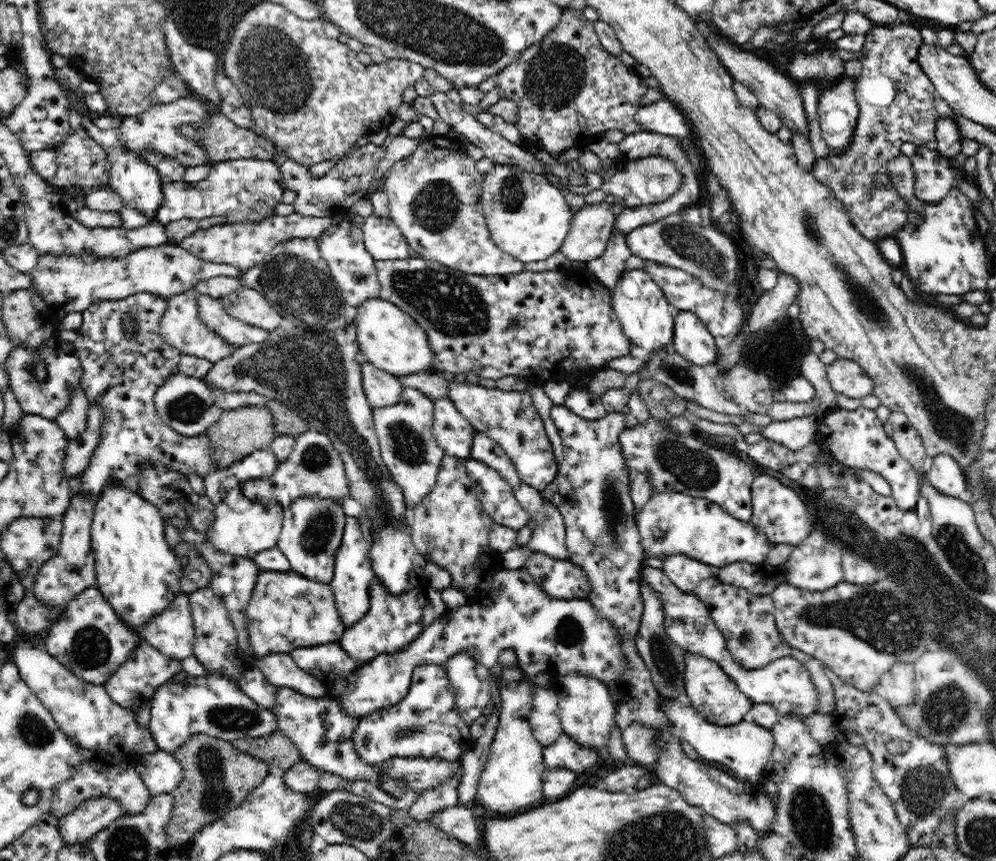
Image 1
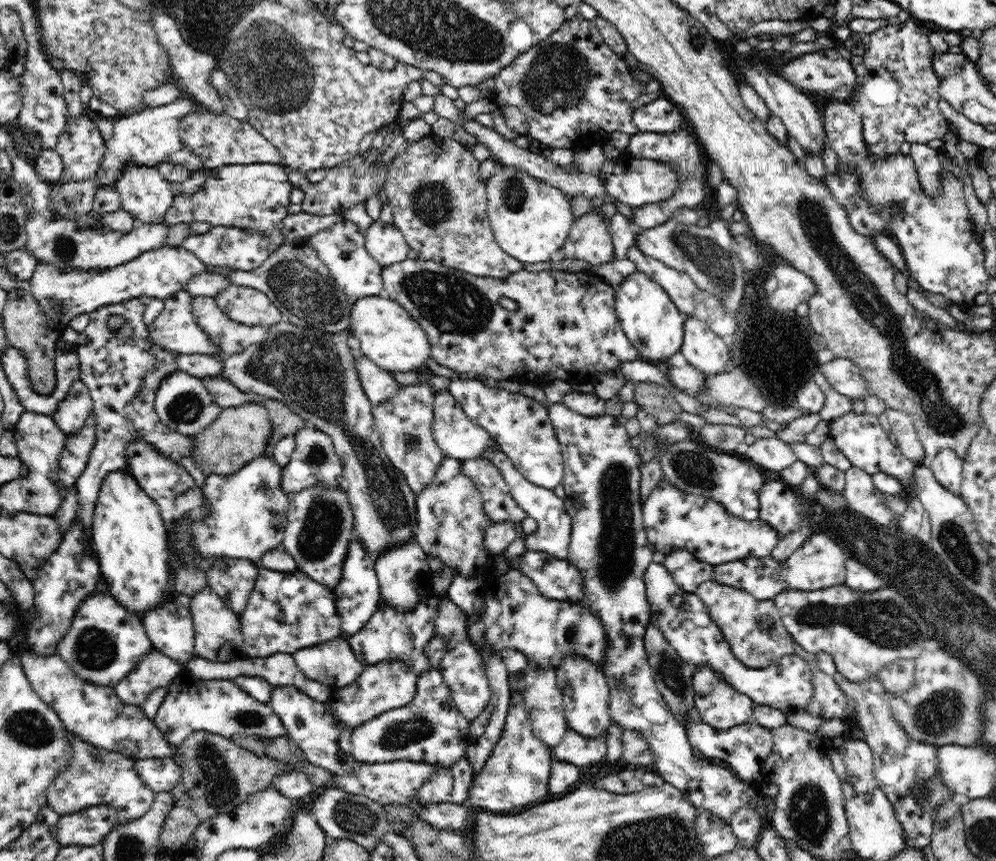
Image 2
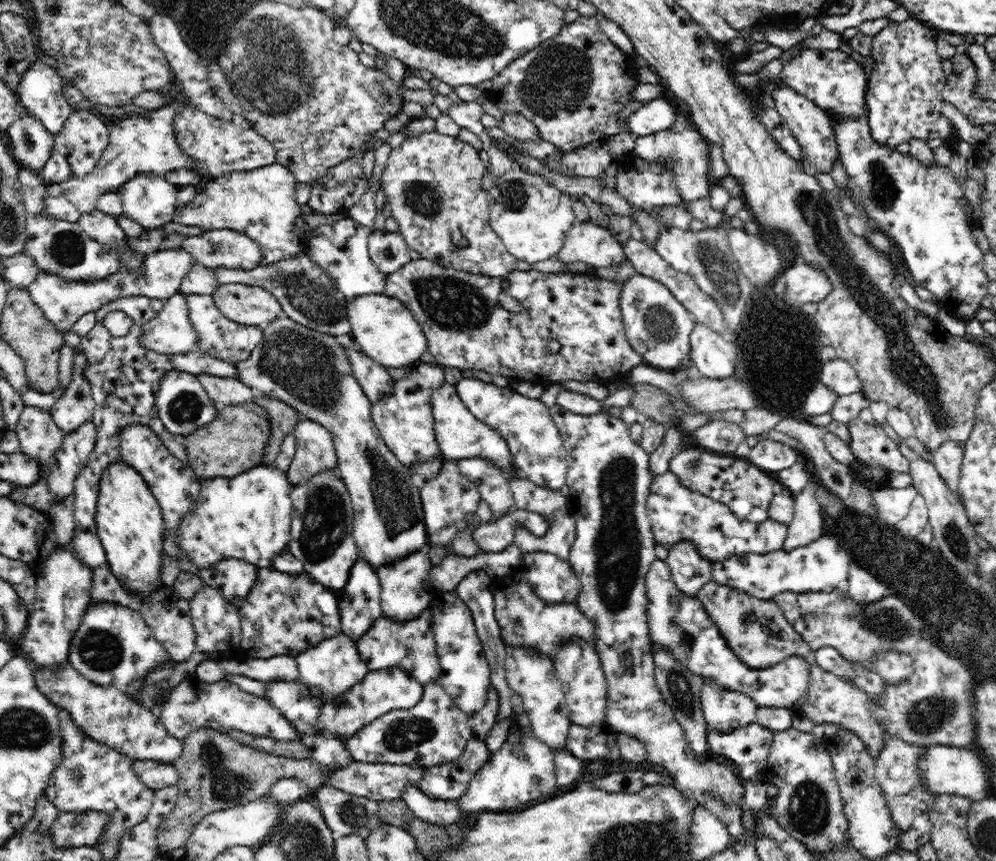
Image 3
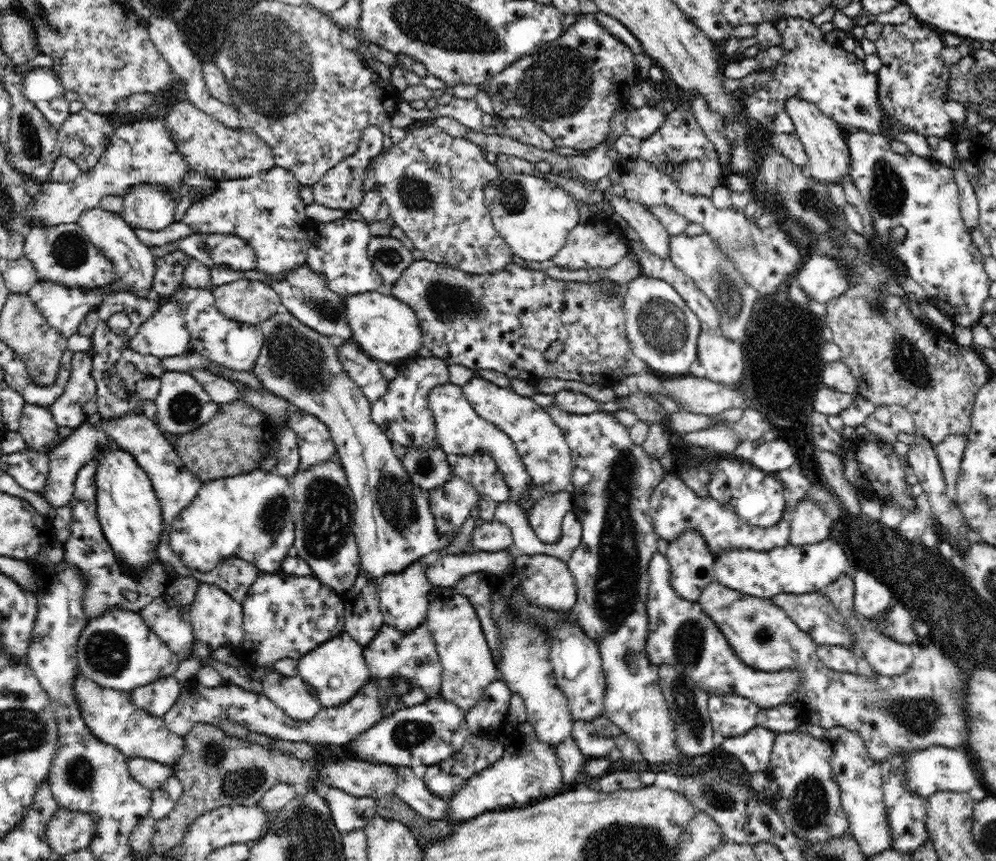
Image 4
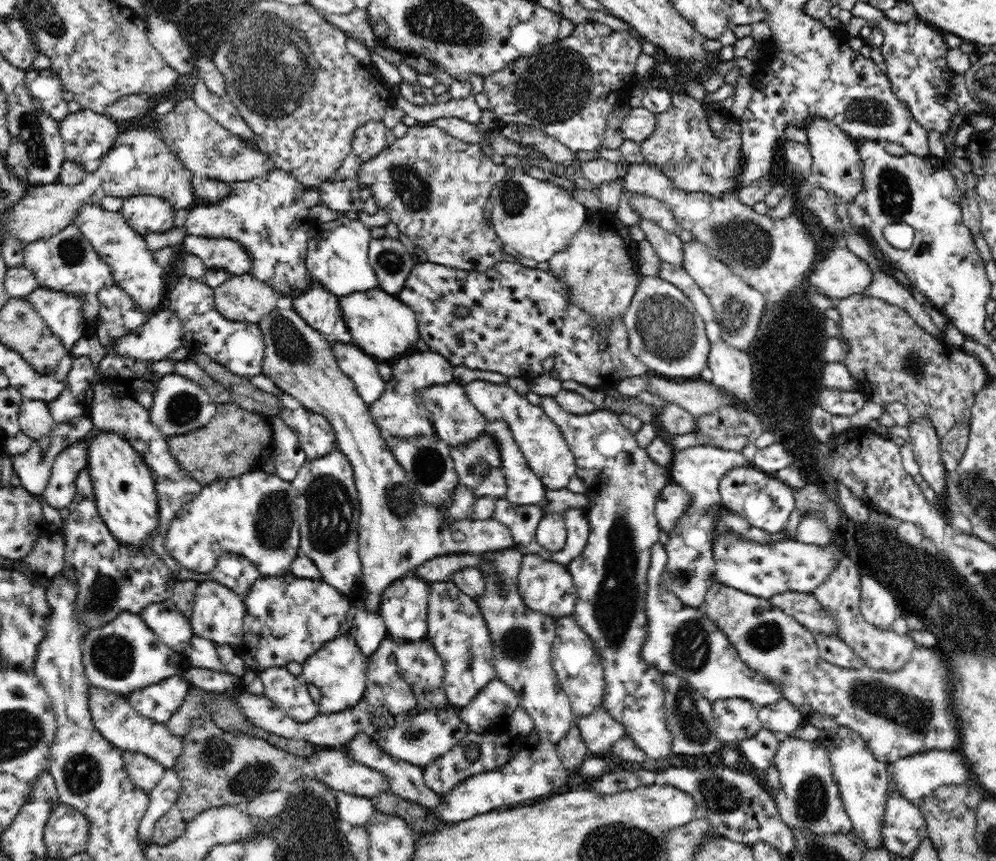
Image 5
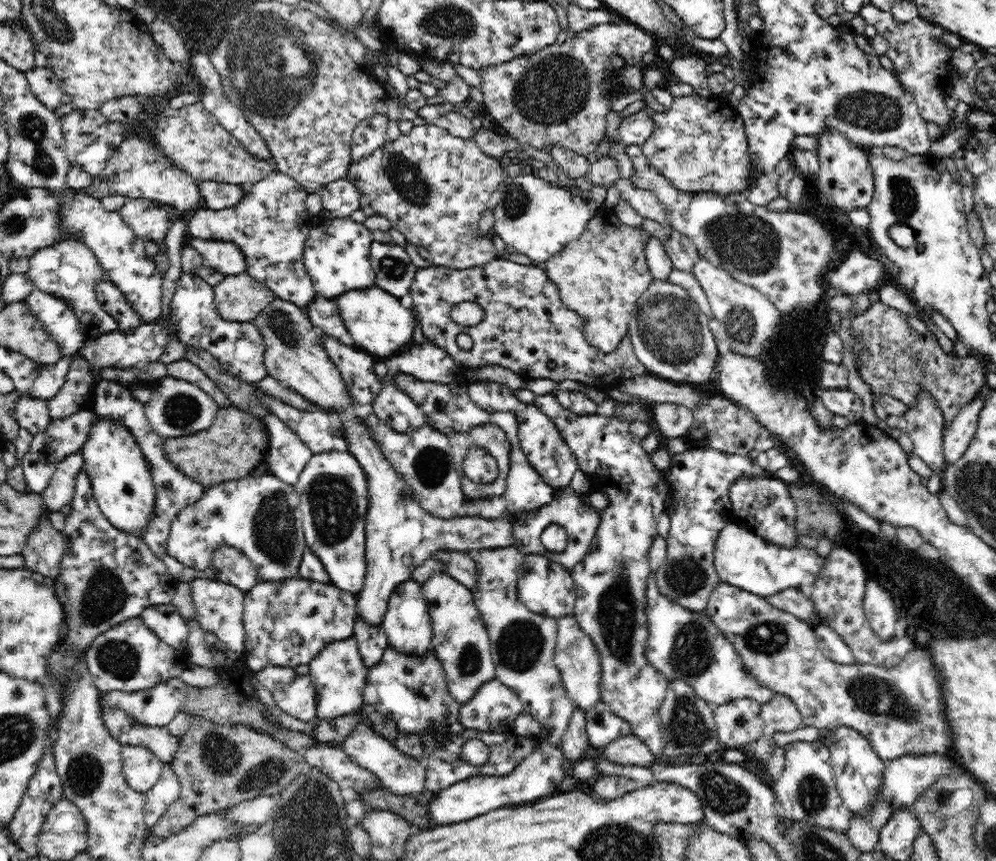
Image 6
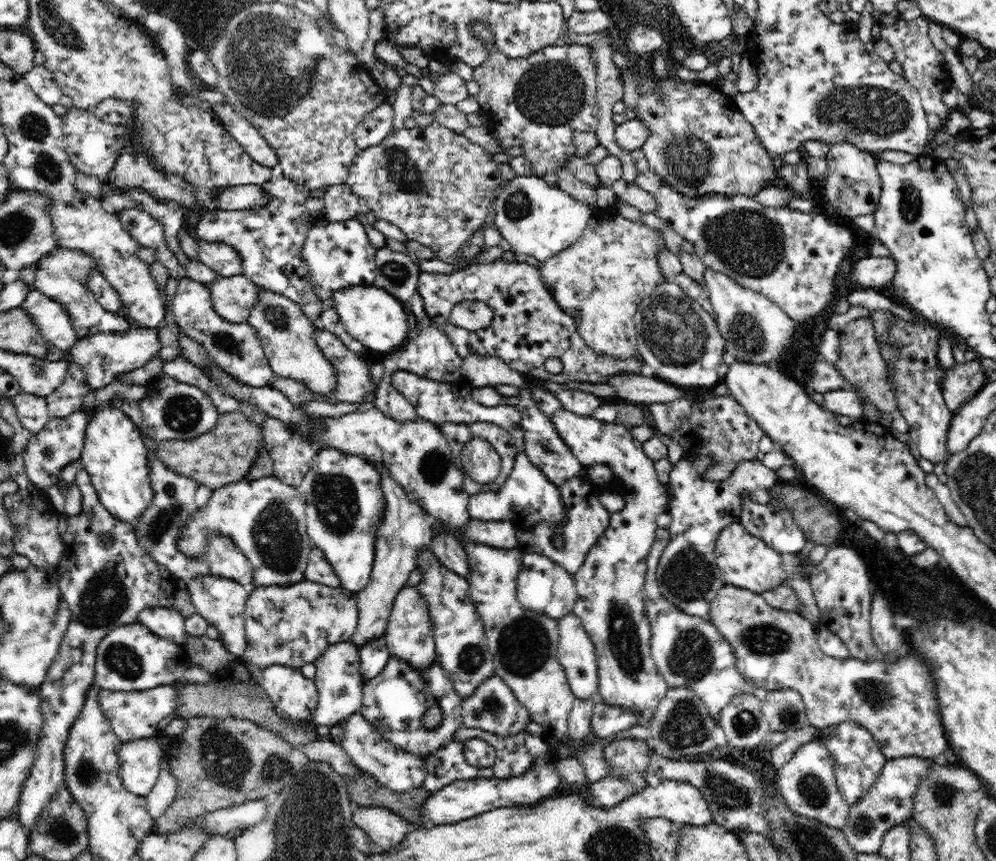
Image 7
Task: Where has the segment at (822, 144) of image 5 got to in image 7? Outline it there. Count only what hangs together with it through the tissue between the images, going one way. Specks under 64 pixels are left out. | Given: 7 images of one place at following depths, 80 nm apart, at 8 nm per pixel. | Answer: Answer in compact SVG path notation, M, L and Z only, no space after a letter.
M846 141L828 143L828 148L825 156L827 171L822 179L825 200L833 207L838 208L843 219L873 215L877 210L881 193L877 159L873 153L860 150Z

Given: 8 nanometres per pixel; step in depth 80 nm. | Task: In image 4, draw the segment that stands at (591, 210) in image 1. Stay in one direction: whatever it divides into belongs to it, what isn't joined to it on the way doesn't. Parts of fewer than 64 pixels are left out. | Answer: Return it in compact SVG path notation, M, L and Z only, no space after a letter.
M603 220L576 225L568 233L564 246L552 257L556 266L566 270L582 270L582 268L610 268L618 264L630 252L628 239L614 222Z

